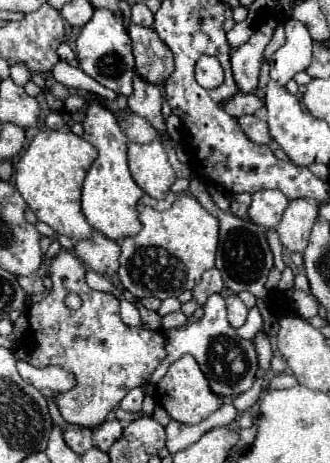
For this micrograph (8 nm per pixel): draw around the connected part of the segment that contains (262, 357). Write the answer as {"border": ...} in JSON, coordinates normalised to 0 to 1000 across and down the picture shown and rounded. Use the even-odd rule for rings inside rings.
{"border":[[[782,717],[782,726],[770,730],[770,747],[776,747],[776,760],[782,760],[782,790],[812,803],[818,778],[824,778],[824,756],[818,756],[818,739],[800,726],[800,717]]]}

